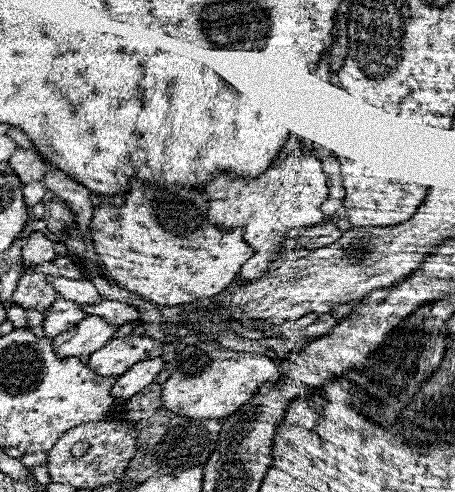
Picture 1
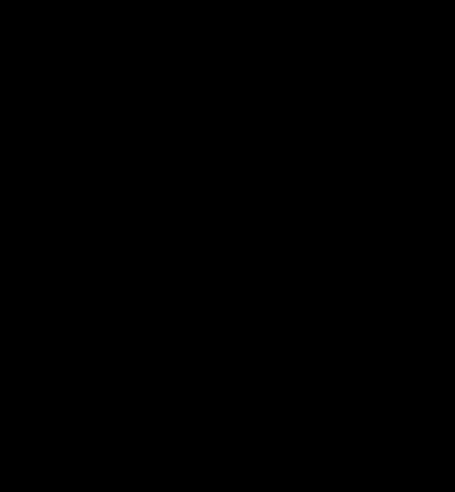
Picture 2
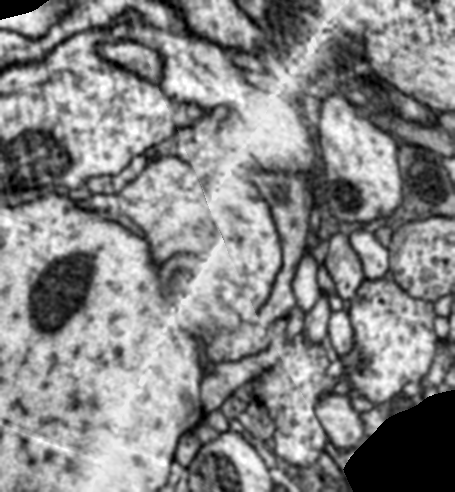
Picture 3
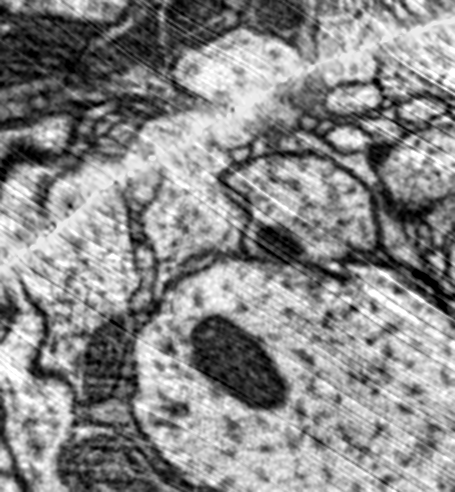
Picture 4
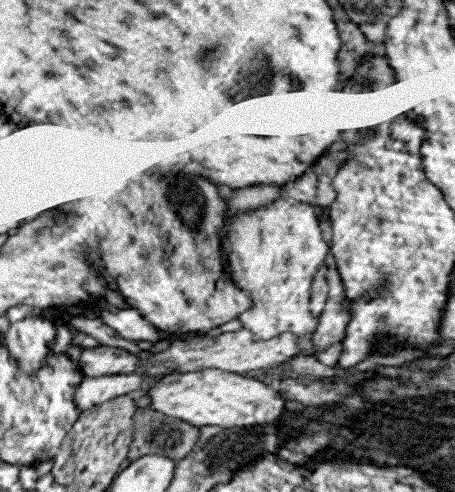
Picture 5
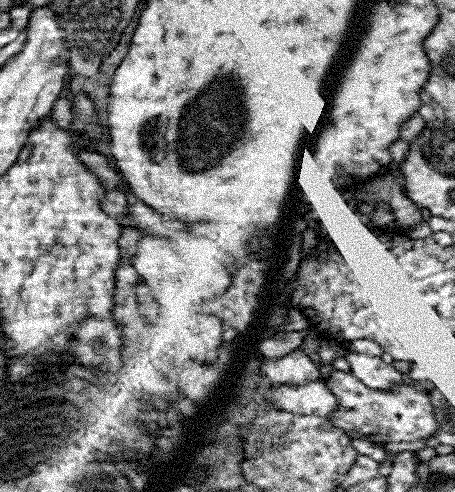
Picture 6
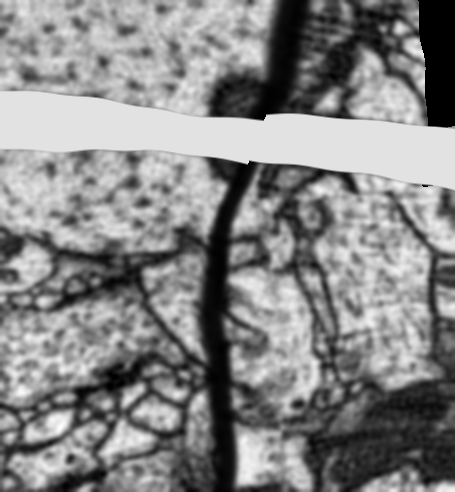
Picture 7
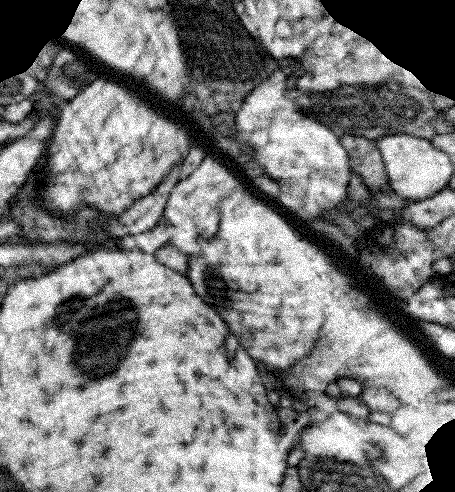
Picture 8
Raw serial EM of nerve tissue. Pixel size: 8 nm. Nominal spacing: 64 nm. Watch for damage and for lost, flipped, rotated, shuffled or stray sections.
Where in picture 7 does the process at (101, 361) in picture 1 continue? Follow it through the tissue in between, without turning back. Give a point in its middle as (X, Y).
(166, 419)

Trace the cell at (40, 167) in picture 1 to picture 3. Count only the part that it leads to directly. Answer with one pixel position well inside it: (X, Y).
(188, 445)

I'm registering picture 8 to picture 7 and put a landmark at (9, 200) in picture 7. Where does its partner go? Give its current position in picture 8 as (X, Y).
(236, 488)

